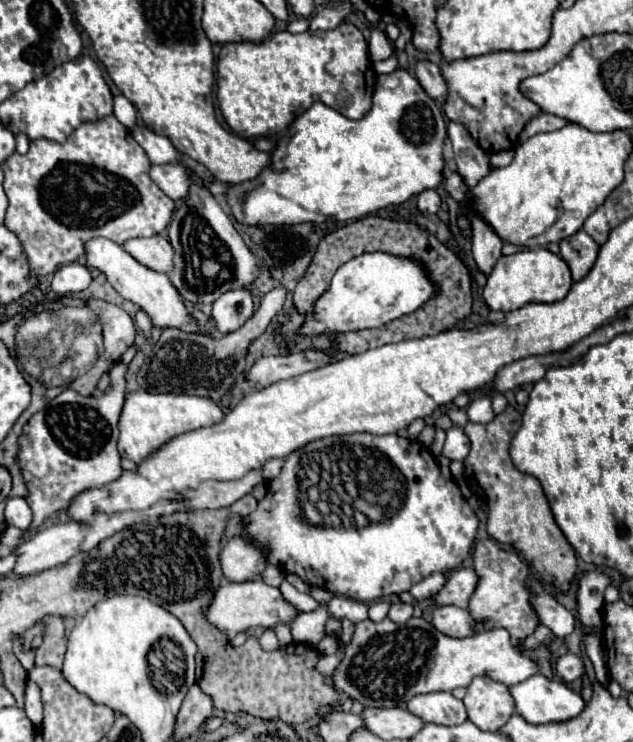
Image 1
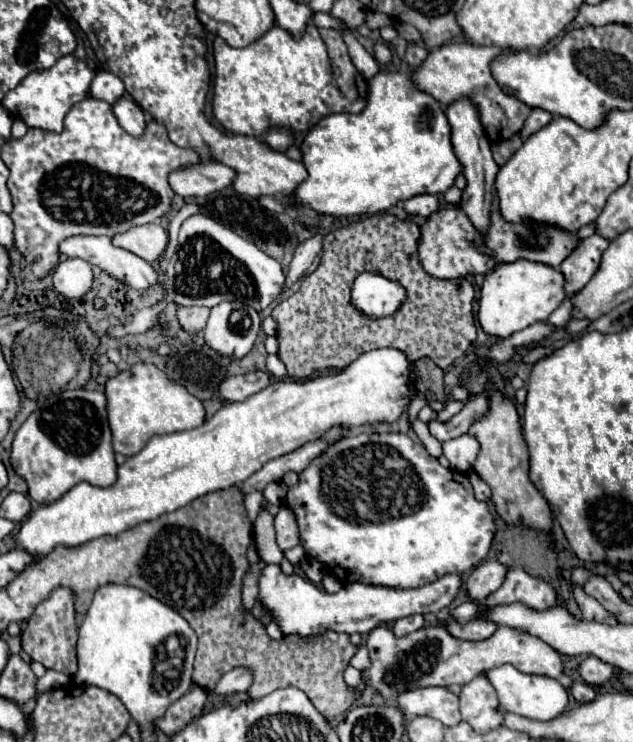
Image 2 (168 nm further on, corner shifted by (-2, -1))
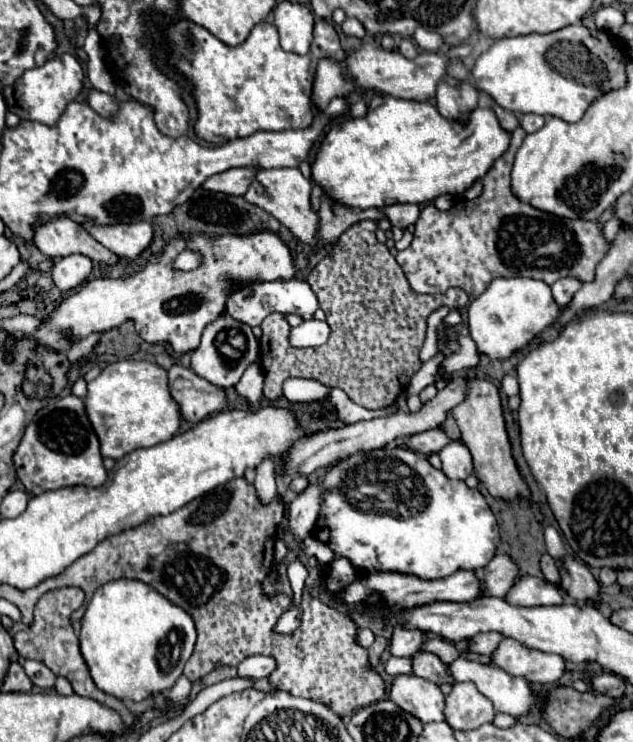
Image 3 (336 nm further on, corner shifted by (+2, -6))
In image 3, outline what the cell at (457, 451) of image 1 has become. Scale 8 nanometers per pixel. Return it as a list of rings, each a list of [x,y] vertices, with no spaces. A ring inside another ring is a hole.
[[[452,440],[438,452],[438,456],[442,460],[442,472],[448,478],[464,480],[472,472],[472,454],[468,446],[460,440]]]

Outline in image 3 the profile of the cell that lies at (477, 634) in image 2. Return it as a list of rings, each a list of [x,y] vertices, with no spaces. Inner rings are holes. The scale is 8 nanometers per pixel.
[[[486,632],[486,634],[476,634],[474,638],[468,640],[468,650],[478,652],[478,654],[490,654],[492,650],[496,650],[498,642],[502,640],[502,634],[496,632]]]

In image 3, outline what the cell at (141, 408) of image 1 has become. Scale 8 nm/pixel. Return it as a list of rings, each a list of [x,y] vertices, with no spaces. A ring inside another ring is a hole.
[[[122,360],[122,362],[114,362],[110,366],[106,366],[96,380],[88,382],[88,396],[84,402],[86,402],[88,418],[98,434],[100,450],[102,450],[104,458],[120,460],[136,448],[146,448],[146,446],[166,442],[180,430],[180,420],[182,420],[180,406],[174,402],[174,398],[168,390],[168,374],[158,364],[152,364],[152,362]]]

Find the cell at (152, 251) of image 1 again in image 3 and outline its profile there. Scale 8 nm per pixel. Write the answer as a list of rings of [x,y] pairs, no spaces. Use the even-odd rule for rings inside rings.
[[[132,222],[120,226],[84,226],[102,246],[118,254],[120,258],[136,260],[154,238],[154,228],[148,222]]]

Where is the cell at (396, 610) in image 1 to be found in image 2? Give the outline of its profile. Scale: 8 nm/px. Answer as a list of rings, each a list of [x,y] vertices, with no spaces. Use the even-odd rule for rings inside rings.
[[[410,615],[410,617],[402,617],[402,619],[394,621],[392,631],[396,637],[404,637],[408,633],[418,631],[420,627],[424,627],[424,617],[422,615]]]

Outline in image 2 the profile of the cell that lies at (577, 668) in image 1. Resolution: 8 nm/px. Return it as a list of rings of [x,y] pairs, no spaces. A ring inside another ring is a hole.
[[[588,657],[586,661],[582,661],[578,673],[584,679],[584,683],[596,687],[596,685],[606,685],[614,677],[614,667],[600,661],[598,657]]]

